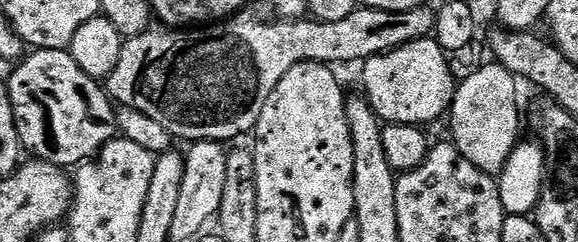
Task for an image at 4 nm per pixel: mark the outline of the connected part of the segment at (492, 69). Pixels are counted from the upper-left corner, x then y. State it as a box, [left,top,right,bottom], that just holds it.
[447,62,521,173]

